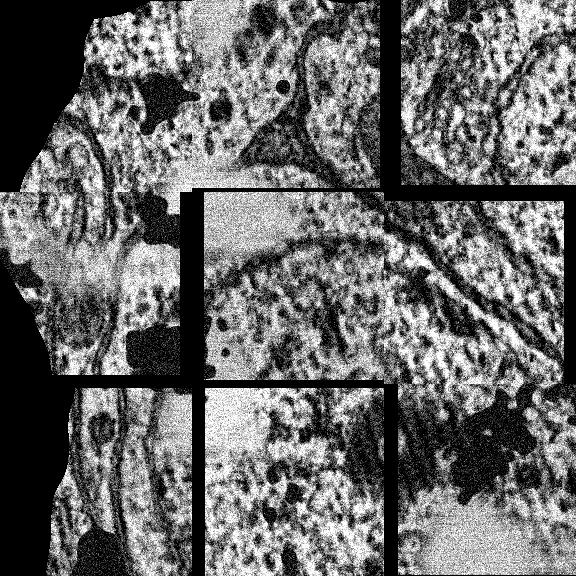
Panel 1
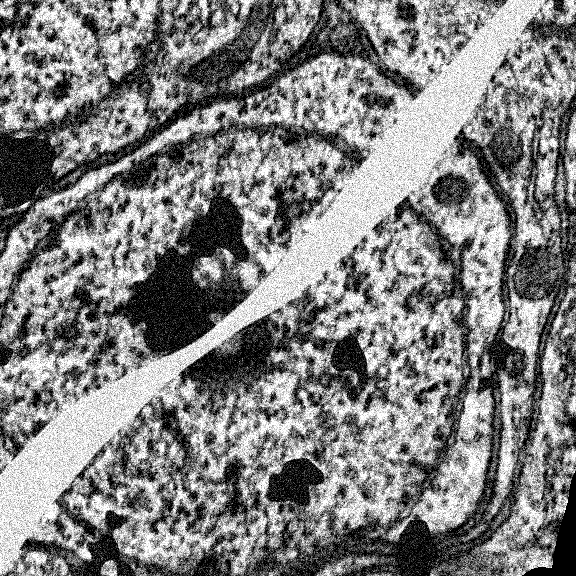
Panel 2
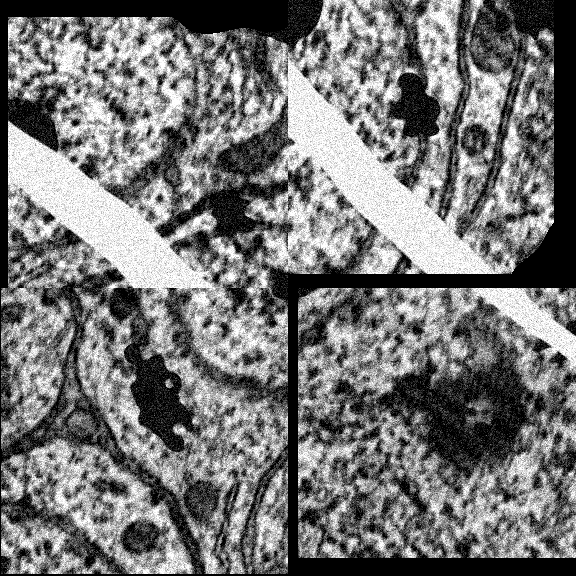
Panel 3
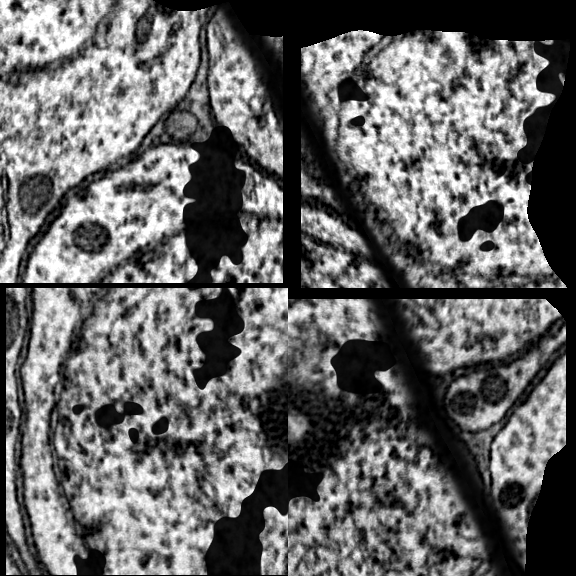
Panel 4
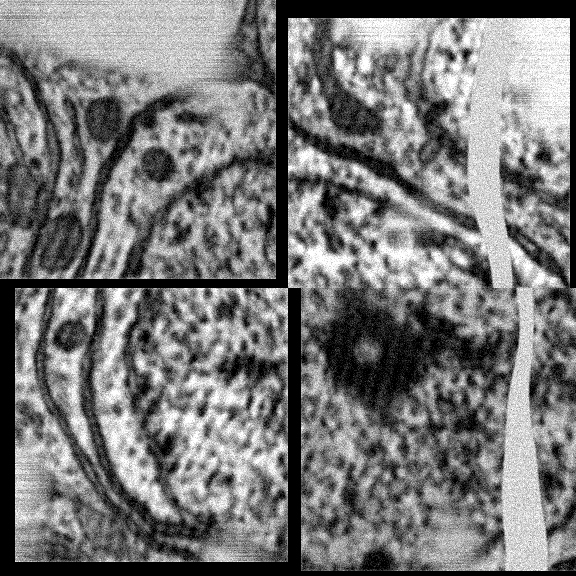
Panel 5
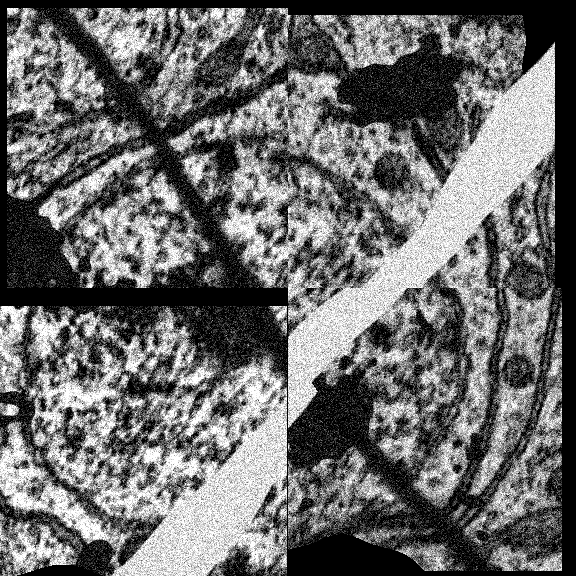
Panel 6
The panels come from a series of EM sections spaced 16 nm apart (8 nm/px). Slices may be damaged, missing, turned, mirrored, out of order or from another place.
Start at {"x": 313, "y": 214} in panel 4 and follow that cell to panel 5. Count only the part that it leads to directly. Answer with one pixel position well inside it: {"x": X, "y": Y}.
{"x": 370, "y": 425}

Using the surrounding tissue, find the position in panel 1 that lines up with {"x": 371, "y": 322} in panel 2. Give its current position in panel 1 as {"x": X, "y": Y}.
{"x": 259, "y": 402}

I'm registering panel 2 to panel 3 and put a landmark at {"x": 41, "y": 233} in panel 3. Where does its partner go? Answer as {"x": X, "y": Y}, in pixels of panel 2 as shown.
{"x": 52, "y": 114}

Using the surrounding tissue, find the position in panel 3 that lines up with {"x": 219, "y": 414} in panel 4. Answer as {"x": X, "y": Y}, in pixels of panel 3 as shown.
{"x": 559, "y": 418}

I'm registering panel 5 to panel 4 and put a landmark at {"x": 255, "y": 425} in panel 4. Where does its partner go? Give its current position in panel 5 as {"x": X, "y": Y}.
{"x": 323, "y": 358}

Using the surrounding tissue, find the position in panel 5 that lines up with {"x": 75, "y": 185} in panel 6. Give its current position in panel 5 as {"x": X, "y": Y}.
{"x": 541, "y": 271}

